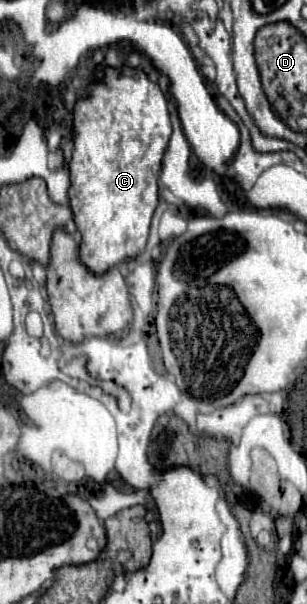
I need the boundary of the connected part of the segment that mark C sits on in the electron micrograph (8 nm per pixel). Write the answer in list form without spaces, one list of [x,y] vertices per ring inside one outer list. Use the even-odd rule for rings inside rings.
[[[106,69],[106,75],[102,79],[102,83],[92,85],[88,89],[88,97],[86,99],[78,99],[74,105],[74,151],[72,151],[72,161],[70,161],[70,207],[74,213],[74,223],[82,235],[82,243],[80,243],[80,261],[88,267],[90,273],[102,275],[108,269],[112,269],[114,265],[118,265],[120,261],[128,261],[128,259],[136,259],[144,247],[146,247],[146,239],[148,239],[148,229],[150,229],[150,221],[154,215],[154,209],[158,207],[160,195],[158,195],[158,175],[160,175],[160,165],[162,165],[162,157],[172,133],[172,125],[170,125],[170,115],[168,115],[168,107],[166,107],[166,97],[160,91],[160,87],[156,83],[152,83],[144,73],[140,73],[138,79],[132,77],[132,69],[124,69],[124,75],[118,77],[116,69]]]

